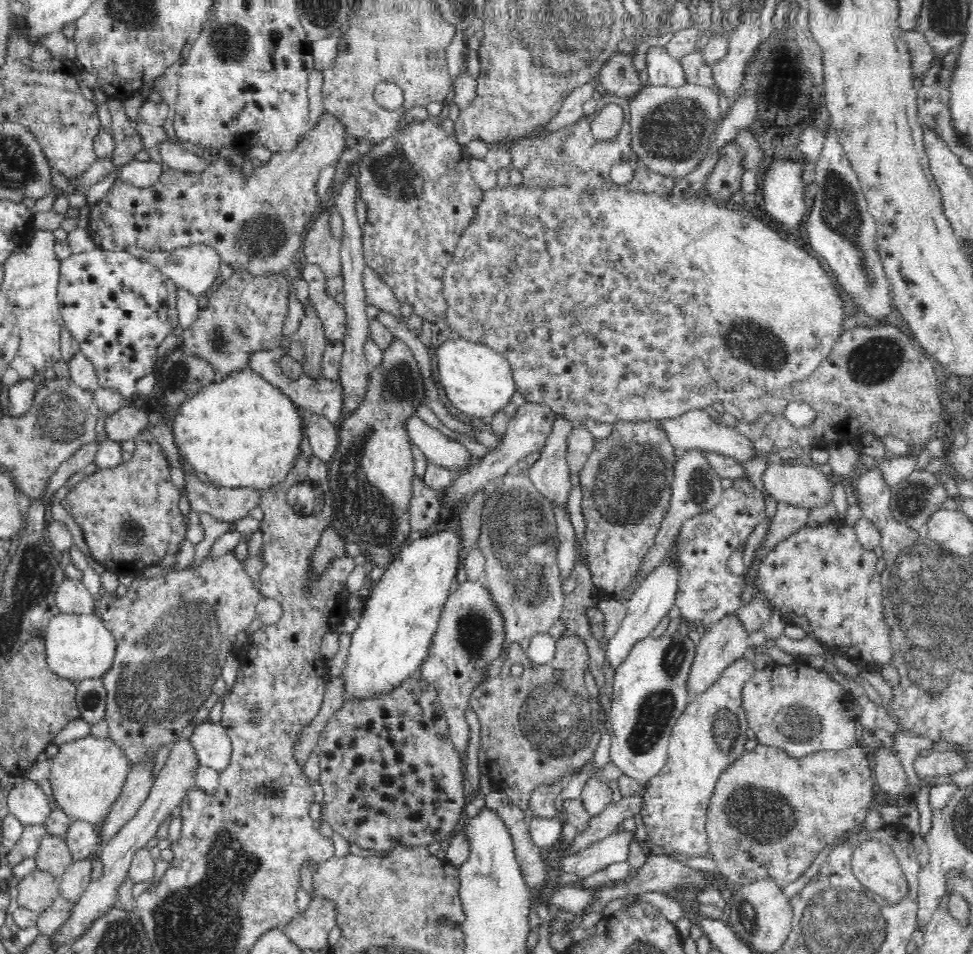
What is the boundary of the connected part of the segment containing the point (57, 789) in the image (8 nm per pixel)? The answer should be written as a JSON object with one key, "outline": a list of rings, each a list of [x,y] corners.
{"outline":[[[92,734],[61,744],[58,749],[48,777],[55,803],[72,820],[83,820],[99,826],[104,823],[124,789],[131,769],[125,752],[109,736],[104,738]]]}

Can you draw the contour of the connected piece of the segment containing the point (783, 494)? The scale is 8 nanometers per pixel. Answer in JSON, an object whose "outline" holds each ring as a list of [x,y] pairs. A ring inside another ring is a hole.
{"outline":[[[779,461],[768,463],[764,474],[762,474],[764,486],[778,501],[784,501],[794,507],[804,507],[807,511],[816,507],[828,504],[831,500],[834,484],[827,481],[827,475],[822,471],[811,467],[808,461],[795,464]]]}

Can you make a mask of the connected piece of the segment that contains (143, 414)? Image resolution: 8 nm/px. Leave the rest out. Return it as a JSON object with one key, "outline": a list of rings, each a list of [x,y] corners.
{"outline":[[[134,399],[135,406],[122,406],[106,418],[104,430],[106,430],[109,440],[118,443],[127,440],[133,442],[134,438],[145,432],[146,426],[150,424],[150,420],[148,420],[149,406],[147,403]]]}

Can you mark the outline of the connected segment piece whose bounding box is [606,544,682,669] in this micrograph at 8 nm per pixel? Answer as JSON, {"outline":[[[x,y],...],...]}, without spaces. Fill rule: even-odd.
{"outline":[[[675,544],[671,547],[668,554],[639,582],[631,598],[624,606],[627,608],[625,616],[618,632],[609,640],[606,649],[606,662],[612,669],[622,662],[630,648],[650,635],[657,628],[663,618],[668,614],[670,608],[675,605],[678,582],[680,582],[680,572],[682,565],[678,561]]]}

